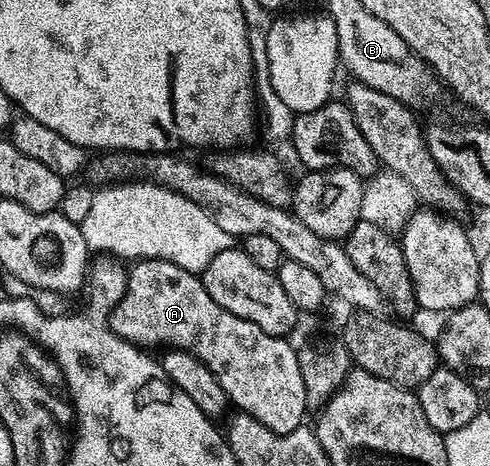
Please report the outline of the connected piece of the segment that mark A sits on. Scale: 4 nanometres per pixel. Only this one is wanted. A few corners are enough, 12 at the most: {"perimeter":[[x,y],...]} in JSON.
{"perimeter":[[165,259],[131,264],[107,326],[197,355],[229,404],[305,422],[297,348]]}

